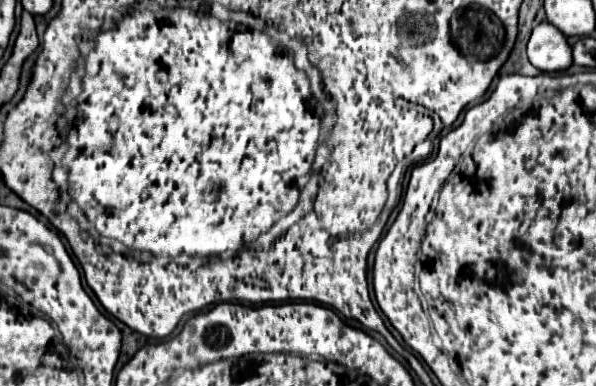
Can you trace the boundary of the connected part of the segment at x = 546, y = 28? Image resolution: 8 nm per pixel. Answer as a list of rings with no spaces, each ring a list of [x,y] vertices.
[[[542,22],[532,30],[528,40],[528,58],[532,66],[542,72],[564,72],[572,66],[572,48],[558,28],[550,22]]]

